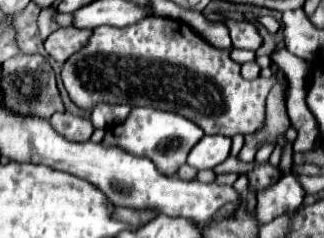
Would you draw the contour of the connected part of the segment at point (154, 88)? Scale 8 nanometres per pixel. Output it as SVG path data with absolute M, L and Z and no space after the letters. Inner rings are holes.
M147 16L137 24L125 28L99 26L93 30L89 44L73 54L61 70L63 84L71 100L85 112L91 112L97 104L127 104L127 106L149 106L157 110L169 110L185 116L205 130L205 134L253 134L263 126L265 120L265 98L273 86L273 78L243 80L241 64L231 60L233 48L213 48L201 40L189 24L173 18Z

